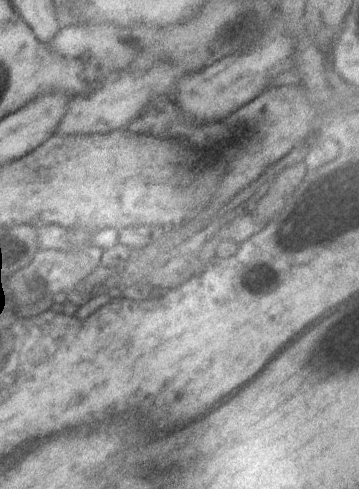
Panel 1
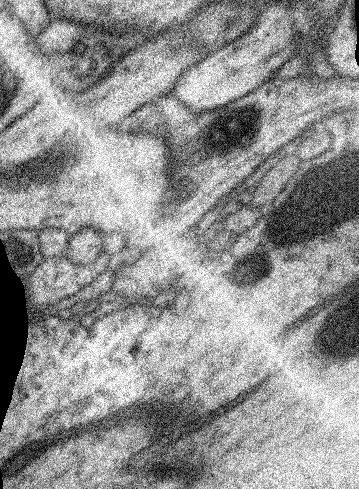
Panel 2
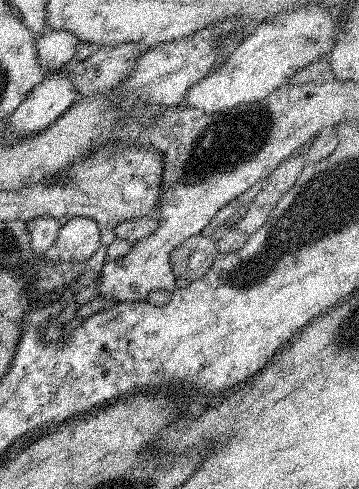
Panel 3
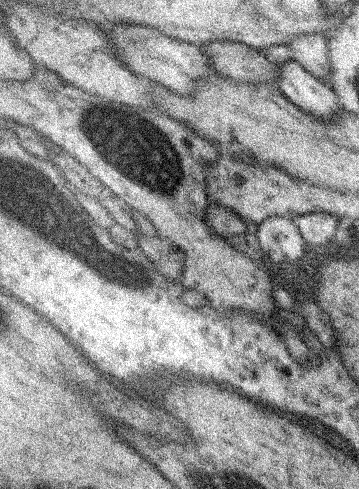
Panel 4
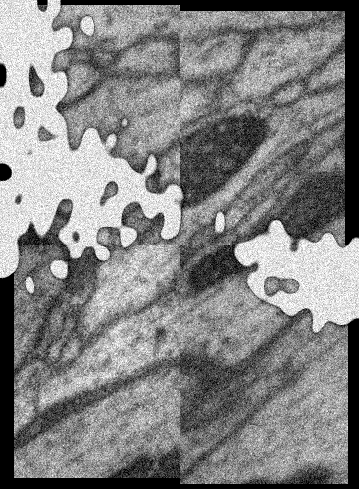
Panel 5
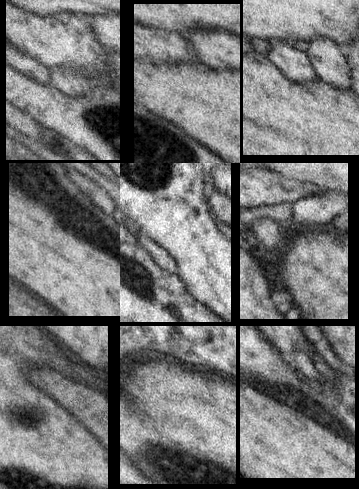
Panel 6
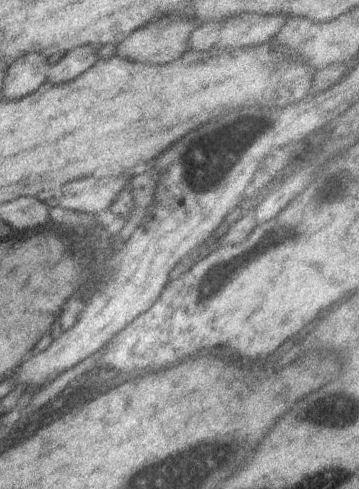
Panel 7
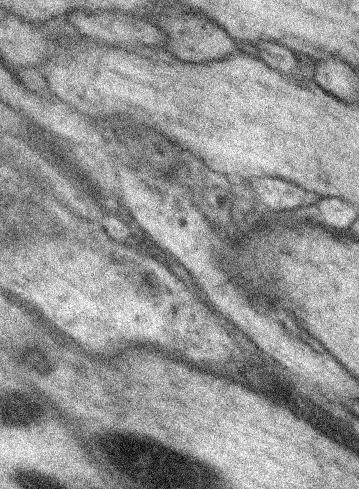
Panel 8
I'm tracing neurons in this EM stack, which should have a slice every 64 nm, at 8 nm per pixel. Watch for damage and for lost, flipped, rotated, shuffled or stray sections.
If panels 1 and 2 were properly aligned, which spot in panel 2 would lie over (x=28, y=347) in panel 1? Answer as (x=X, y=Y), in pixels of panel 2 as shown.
(x=34, y=354)

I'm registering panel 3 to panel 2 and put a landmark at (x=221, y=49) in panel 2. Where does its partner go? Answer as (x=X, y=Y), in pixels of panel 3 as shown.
(x=227, y=56)

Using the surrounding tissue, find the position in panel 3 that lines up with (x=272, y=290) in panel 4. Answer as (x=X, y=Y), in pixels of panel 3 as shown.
(x=86, y=290)

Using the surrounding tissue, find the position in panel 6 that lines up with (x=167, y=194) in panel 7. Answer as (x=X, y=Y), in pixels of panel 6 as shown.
(x=182, y=189)

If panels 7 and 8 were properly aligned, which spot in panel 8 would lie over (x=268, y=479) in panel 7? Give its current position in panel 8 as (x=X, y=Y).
(x=90, y=479)

